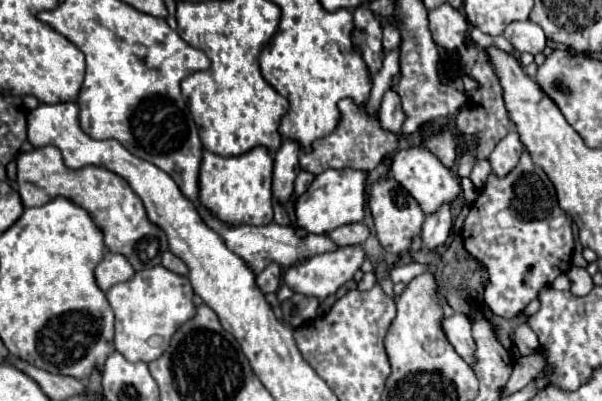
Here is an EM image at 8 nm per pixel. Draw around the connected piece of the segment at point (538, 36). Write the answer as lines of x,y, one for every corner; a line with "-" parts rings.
530,20
524,22
512,22
506,32
504,38
512,44
512,48
516,52
530,52
530,54
538,54
544,50
546,46
546,36
542,32
542,28

